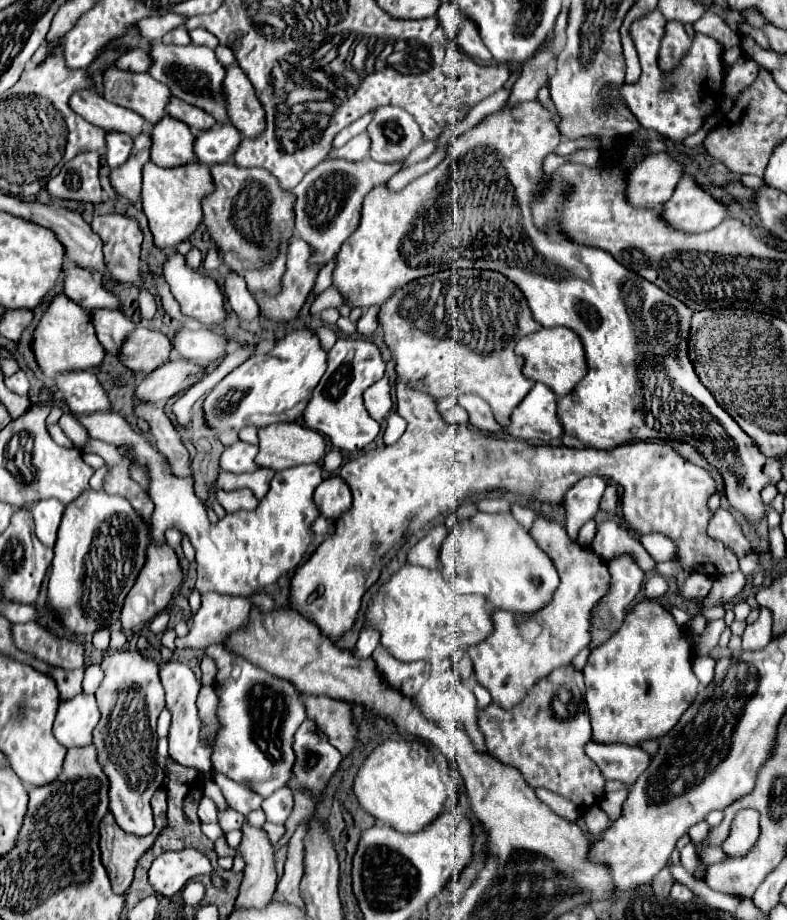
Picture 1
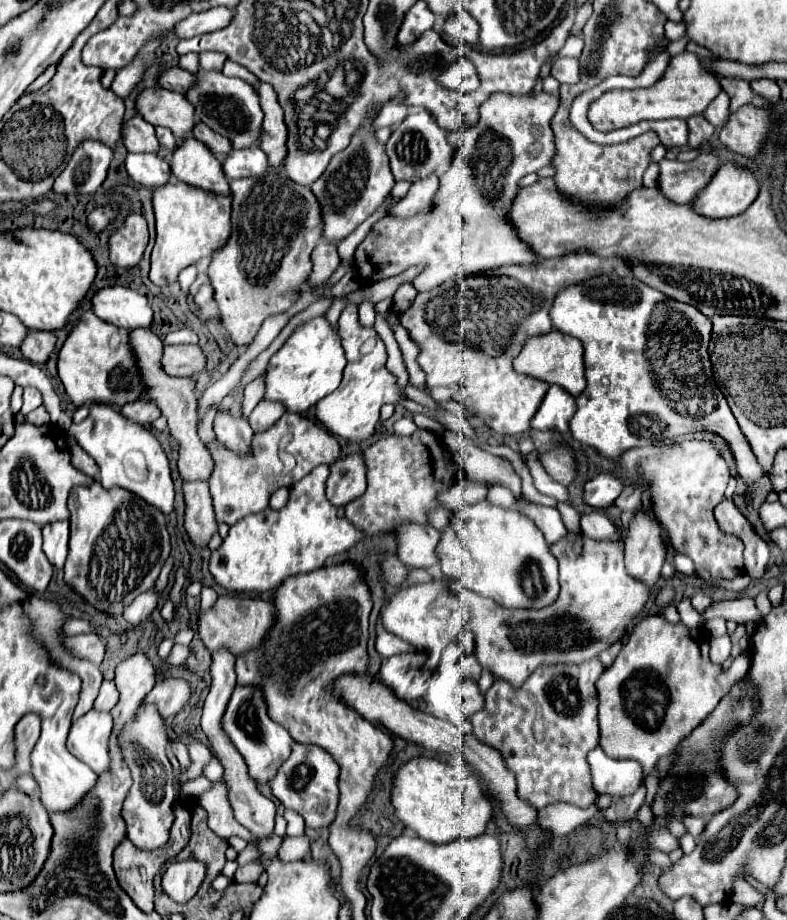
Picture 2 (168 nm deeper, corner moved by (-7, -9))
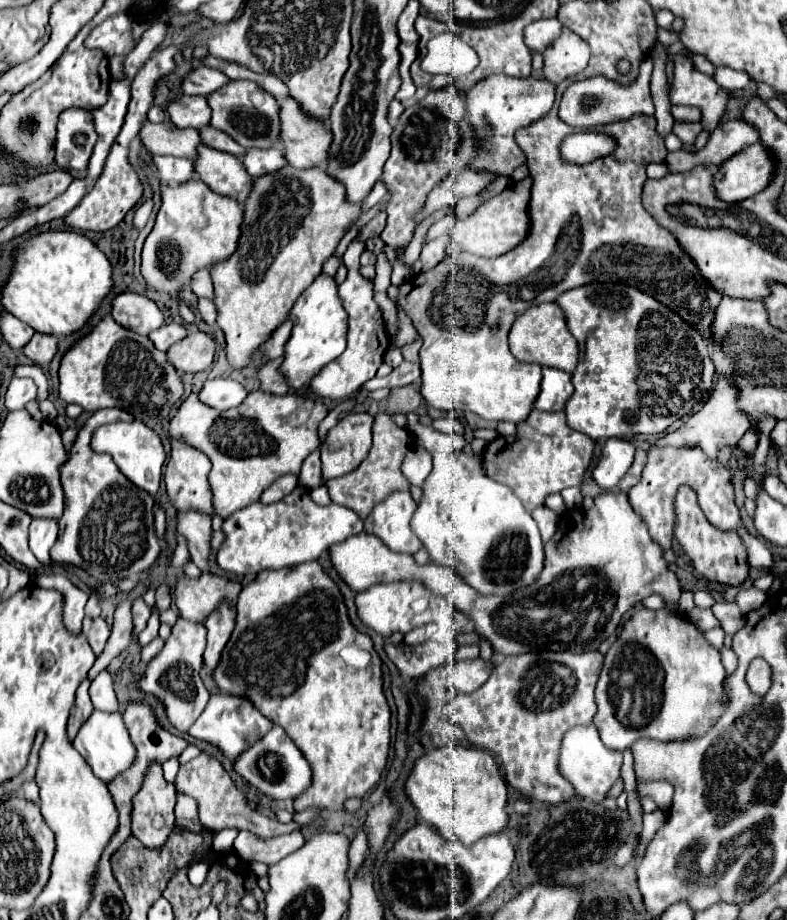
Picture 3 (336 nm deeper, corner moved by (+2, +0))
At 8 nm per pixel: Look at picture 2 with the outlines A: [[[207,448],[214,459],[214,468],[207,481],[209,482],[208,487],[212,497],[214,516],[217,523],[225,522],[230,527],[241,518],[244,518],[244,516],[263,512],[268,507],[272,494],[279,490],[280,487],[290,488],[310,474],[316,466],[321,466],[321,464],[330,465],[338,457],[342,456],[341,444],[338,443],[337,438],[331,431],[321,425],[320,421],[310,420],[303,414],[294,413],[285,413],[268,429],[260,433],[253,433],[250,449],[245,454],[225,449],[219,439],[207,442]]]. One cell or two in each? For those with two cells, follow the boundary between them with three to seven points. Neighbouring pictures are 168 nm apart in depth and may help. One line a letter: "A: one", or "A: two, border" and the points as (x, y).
A: one

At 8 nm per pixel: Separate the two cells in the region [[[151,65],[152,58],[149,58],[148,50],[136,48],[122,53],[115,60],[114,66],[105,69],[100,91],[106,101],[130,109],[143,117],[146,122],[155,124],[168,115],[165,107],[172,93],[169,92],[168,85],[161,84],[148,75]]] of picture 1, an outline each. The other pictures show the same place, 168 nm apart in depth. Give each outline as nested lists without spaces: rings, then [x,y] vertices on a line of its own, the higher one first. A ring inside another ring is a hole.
[[[142,48],[131,49],[122,53],[114,64],[118,69],[136,73],[148,72],[151,65],[152,58],[149,58],[148,50]]]
[[[116,66],[105,69],[100,91],[106,101],[132,110],[151,124],[157,123],[162,117],[168,115],[165,107],[168,105],[169,98],[172,96],[172,93],[169,92],[168,85],[155,81],[153,77],[148,75],[148,72],[129,72],[118,69]]]

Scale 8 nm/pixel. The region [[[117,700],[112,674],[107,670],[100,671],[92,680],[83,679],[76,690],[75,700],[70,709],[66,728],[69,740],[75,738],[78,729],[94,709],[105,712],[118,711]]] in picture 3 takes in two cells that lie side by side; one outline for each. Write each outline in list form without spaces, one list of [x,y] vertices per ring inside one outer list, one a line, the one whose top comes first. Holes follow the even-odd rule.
[[[107,670],[100,671],[90,680],[88,695],[94,709],[105,712],[118,711],[118,699],[113,687],[112,674]]]
[[[85,678],[81,681],[79,688],[75,693],[75,700],[70,709],[70,715],[68,718],[68,725],[66,728],[69,740],[75,738],[78,729],[83,724],[84,720],[89,718],[91,712],[94,711],[93,704],[91,703],[88,695],[90,686],[90,679]]]

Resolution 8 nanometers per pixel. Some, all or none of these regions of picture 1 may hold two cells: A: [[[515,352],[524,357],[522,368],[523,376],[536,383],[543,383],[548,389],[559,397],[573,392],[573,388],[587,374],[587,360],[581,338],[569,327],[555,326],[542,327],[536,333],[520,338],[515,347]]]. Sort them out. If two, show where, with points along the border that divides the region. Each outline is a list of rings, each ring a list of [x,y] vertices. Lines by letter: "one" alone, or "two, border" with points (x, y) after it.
A: one

